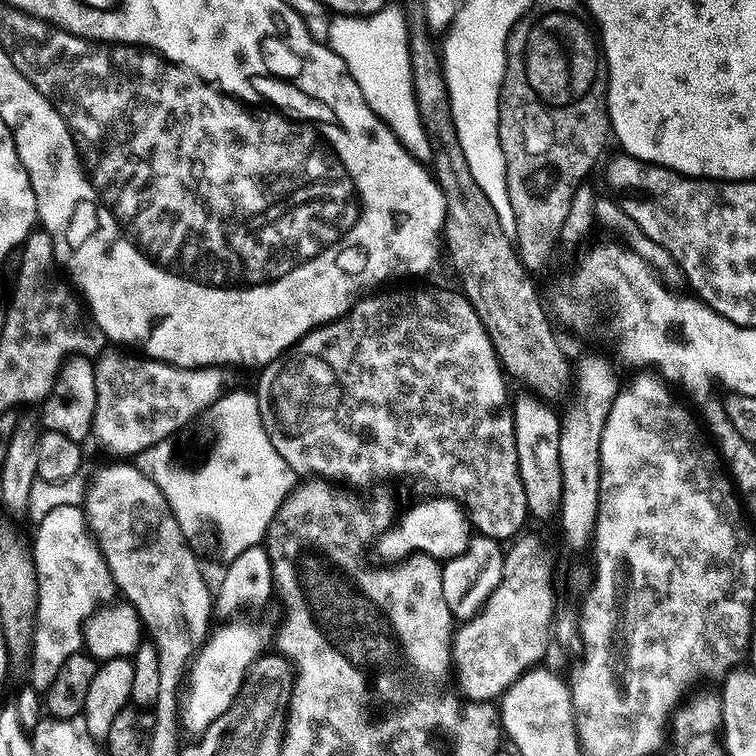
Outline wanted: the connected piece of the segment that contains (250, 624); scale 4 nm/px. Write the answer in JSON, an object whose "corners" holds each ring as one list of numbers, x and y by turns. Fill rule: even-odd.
{"corners":[[241,616,231,617,230,620,220,626,215,625,208,637,201,644,200,649,194,654,192,661,186,672,184,685,178,700,178,724,179,727,199,736,205,732,218,718,230,708,236,700,238,693,243,688,244,681,247,679,248,668,253,662,267,651,267,644,271,643,274,630,266,622,254,622]]}

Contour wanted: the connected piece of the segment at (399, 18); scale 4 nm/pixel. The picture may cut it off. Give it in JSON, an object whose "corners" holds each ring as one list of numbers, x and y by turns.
{"corners":[[395,6,378,10,373,16,345,16,336,14,328,24,326,43,329,48,346,62,346,70,358,82,362,98,382,118,386,126,392,128,402,146,417,160,424,162,430,156,430,137,420,120,420,111,416,105,416,95,412,85,412,67,408,49,409,21]]}

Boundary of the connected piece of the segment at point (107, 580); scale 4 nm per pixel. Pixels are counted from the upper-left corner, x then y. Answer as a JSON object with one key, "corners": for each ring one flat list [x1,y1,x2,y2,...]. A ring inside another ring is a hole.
{"corners":[[58,506,58,510,50,510,50,514,46,514,46,518,42,518,35,528,36,541,30,544,30,551,36,567,38,606,36,629,32,635,30,649,30,684,37,692,43,694,47,692,50,682,54,682,58,670,62,670,62,662,66,662,66,658,85,647,85,625,101,606,107,606,117,599,118,589,96,537,88,527,88,517,85,516,83,507]]}

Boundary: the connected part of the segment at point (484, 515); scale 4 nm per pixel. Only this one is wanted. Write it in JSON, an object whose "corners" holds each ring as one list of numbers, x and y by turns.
{"corners":[[420,288,417,292,384,292,379,294,369,294,359,300,356,305,336,320,332,320,329,324,322,325,300,339,299,342,293,344,288,351,282,353,277,360,272,360,268,364,263,365,259,369,260,377,256,380,254,391,258,398,258,414,262,418,262,426,266,430,266,434,270,438,270,442,274,442,274,450,278,450,278,454,282,454,282,458,286,458,286,462,292,467,293,472,300,478,319,478,324,482,335,482,341,480,344,484,372,484,375,480,396,480,399,476,409,476,412,480,421,480,428,488,433,488,435,495,440,498,447,498,456,501,468,515,471,527,475,529,481,536,489,536,491,540,501,542,511,541,513,538,521,535,524,520,529,519,528,507,526,506,526,494,522,490,522,482,518,474,518,450,516,449,516,439,514,438,514,422,512,421,512,409,510,407,510,396,508,400,508,388,504,385,506,381,506,373,500,366,500,360,496,357,494,346,490,342,490,338,486,334,486,330,482,326,482,322,478,318,478,314,474,310,474,306,465,298,463,291,455,290,451,292,448,288]]}

